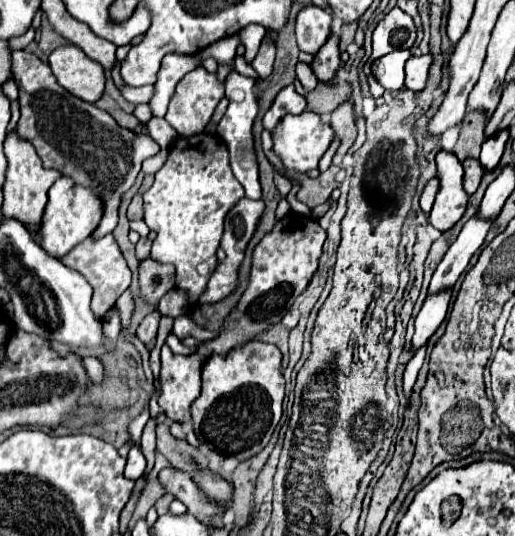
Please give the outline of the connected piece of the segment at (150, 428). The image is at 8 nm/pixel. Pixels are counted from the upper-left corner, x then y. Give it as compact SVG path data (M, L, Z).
M157 417L150 418L147 422L141 436L140 445L141 450L146 458L147 467L144 479L146 479L148 473L152 470L155 462L155 450L156 450L156 419Z

